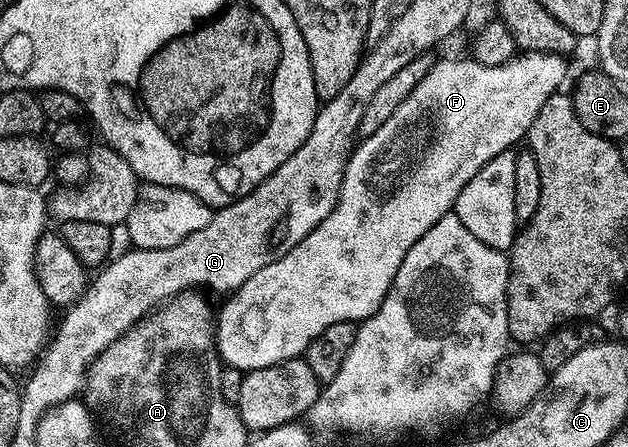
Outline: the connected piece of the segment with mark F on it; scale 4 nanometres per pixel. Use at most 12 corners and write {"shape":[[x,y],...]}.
{"shape":[[438,60],[334,210],[225,299],[220,360],[373,316],[410,246],[527,137],[564,63]]}

